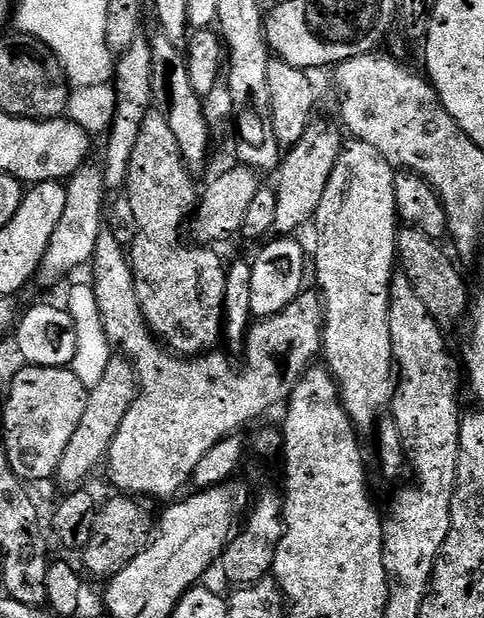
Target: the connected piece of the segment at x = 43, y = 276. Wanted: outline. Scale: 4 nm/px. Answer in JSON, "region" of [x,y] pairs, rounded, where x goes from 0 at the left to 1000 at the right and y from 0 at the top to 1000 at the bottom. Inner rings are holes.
{"region":[[[174,269],[161,272],[136,293],[134,340],[126,345],[126,359],[118,359],[118,372],[110,372],[110,385],[101,385],[101,405],[93,405],[93,417],[76,442],[79,458],[114,460],[128,447],[145,443],[153,434],[186,429],[192,411],[200,405],[200,385],[217,374],[217,325],[225,312],[213,303],[213,282],[202,270]]]}

